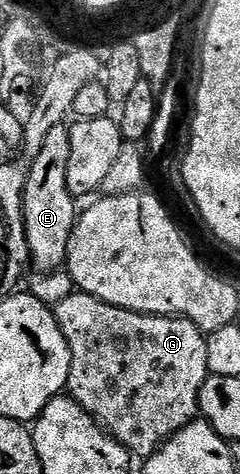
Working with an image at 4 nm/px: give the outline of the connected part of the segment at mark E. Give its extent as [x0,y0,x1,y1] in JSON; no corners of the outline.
[23,125,77,272]

